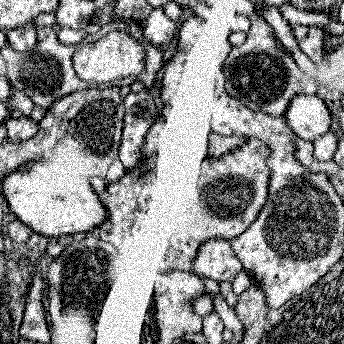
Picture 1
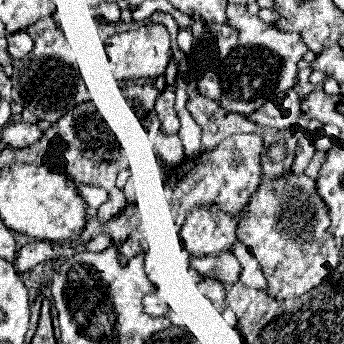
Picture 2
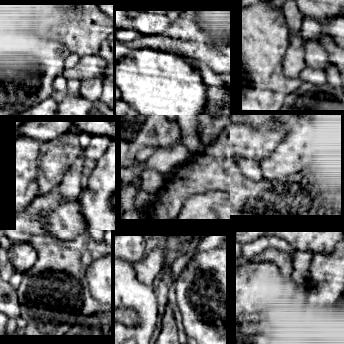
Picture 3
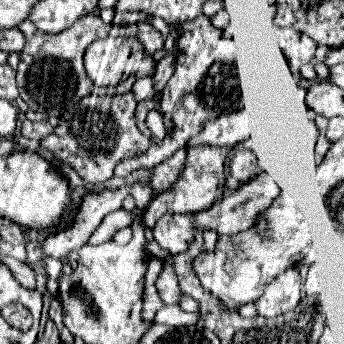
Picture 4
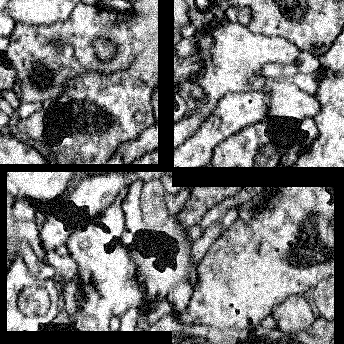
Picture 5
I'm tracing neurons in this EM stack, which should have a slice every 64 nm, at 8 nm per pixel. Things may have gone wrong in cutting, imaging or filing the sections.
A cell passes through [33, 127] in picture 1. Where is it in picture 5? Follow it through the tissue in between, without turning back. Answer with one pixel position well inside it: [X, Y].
[36, 126]

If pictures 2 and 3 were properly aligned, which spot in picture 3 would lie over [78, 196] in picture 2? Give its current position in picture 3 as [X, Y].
[209, 83]

